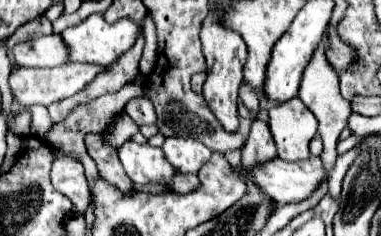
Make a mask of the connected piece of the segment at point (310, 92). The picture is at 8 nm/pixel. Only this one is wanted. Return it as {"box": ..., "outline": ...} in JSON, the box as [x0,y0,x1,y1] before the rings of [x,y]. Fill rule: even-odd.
{"box":[299,38,353,170],"outline":[[[323,38],[323,42],[317,48],[317,52],[313,54],[313,60],[309,62],[309,68],[305,68],[303,82],[301,82],[301,88],[299,88],[299,98],[315,114],[315,118],[319,120],[319,136],[323,140],[323,154],[321,154],[321,158],[323,158],[325,168],[331,170],[333,164],[335,164],[335,158],[337,158],[335,146],[337,146],[339,134],[347,126],[347,120],[353,114],[353,110],[351,110],[351,104],[339,94],[339,78],[337,78],[337,72],[327,62],[325,50],[327,50],[327,40]]]}

